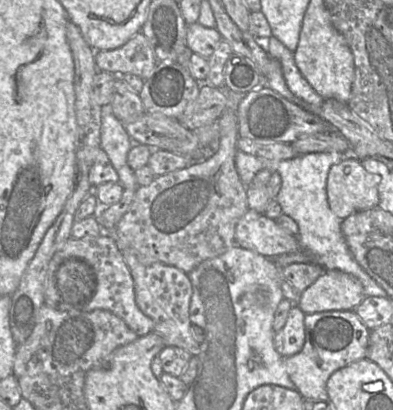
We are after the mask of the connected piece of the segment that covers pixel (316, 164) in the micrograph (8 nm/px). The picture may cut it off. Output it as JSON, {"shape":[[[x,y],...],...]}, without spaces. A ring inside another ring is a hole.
{"shape":[[[238,150],[235,155],[235,166],[240,180],[246,187],[251,184],[255,175],[263,169],[280,174],[282,184],[275,200],[280,204],[282,213],[291,217],[298,224],[297,239],[300,250],[312,255],[314,263],[314,258],[330,258],[332,256],[326,250],[334,244],[334,239],[338,240],[338,233],[340,233],[340,238],[343,238],[342,220],[329,207],[326,186],[330,168],[348,157],[355,156],[341,152],[314,152],[298,155],[292,159],[276,161],[256,157]]]}

